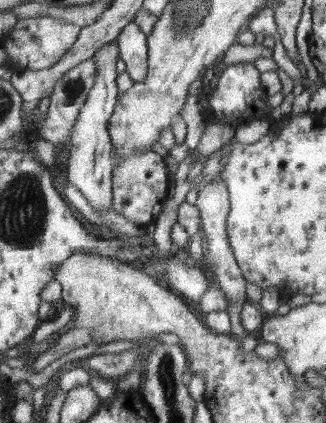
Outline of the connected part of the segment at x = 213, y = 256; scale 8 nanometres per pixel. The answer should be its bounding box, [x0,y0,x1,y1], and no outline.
[196,179,249,340]

